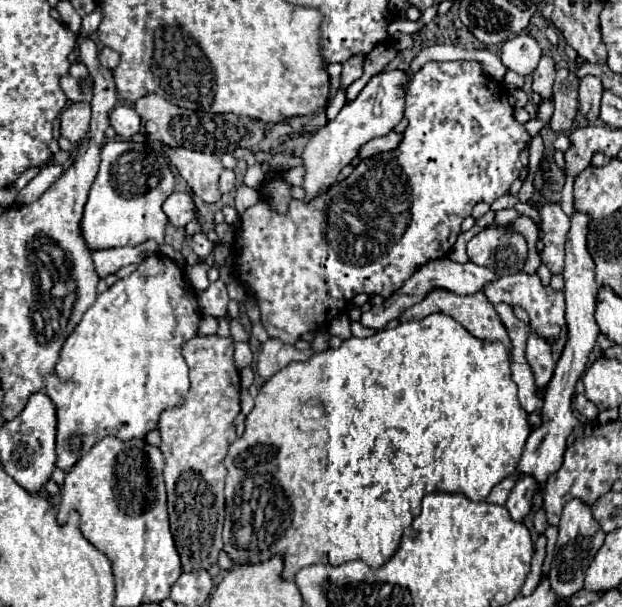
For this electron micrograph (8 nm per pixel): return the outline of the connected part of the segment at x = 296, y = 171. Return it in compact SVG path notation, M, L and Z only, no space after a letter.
M297 166L283 172L285 180L289 181L292 186L302 186L305 176L305 170L302 166Z

